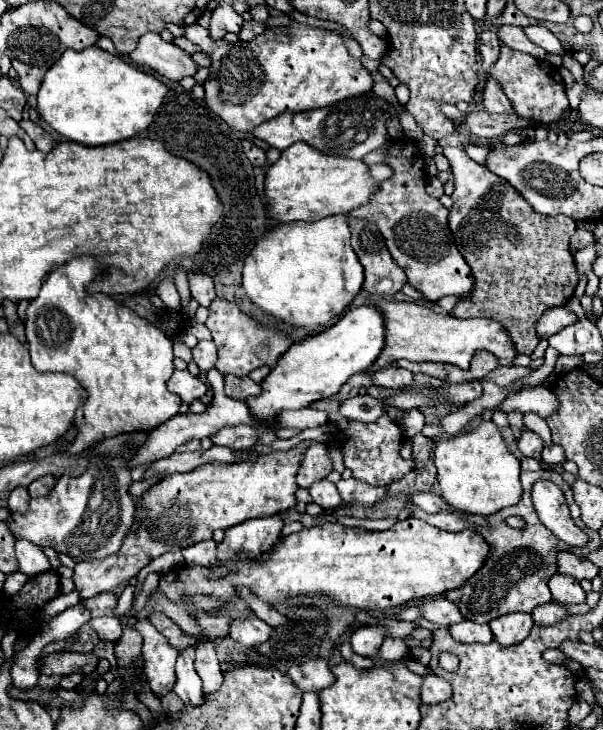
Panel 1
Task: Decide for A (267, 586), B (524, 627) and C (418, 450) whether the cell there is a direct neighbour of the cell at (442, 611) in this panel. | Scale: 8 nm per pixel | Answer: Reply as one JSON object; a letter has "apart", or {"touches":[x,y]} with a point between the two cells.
{"A":{"touches":[431,598]},"B":"apart","C":"apart"}

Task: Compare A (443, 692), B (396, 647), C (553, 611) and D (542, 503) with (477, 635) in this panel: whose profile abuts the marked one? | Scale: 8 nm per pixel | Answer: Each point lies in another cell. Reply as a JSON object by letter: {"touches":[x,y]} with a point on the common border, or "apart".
{"A":"apart","B":"apart","C":"apart","D":"apart"}

